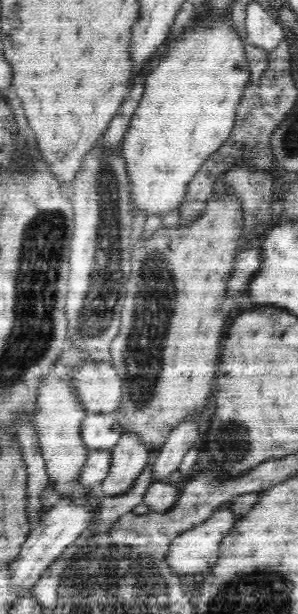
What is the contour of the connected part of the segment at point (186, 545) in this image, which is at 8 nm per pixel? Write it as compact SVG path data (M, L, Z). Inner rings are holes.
M232 509L214 512L204 523L182 532L172 540L166 557L171 572L182 575L196 574L210 569L216 563L222 537L232 529L236 517Z

